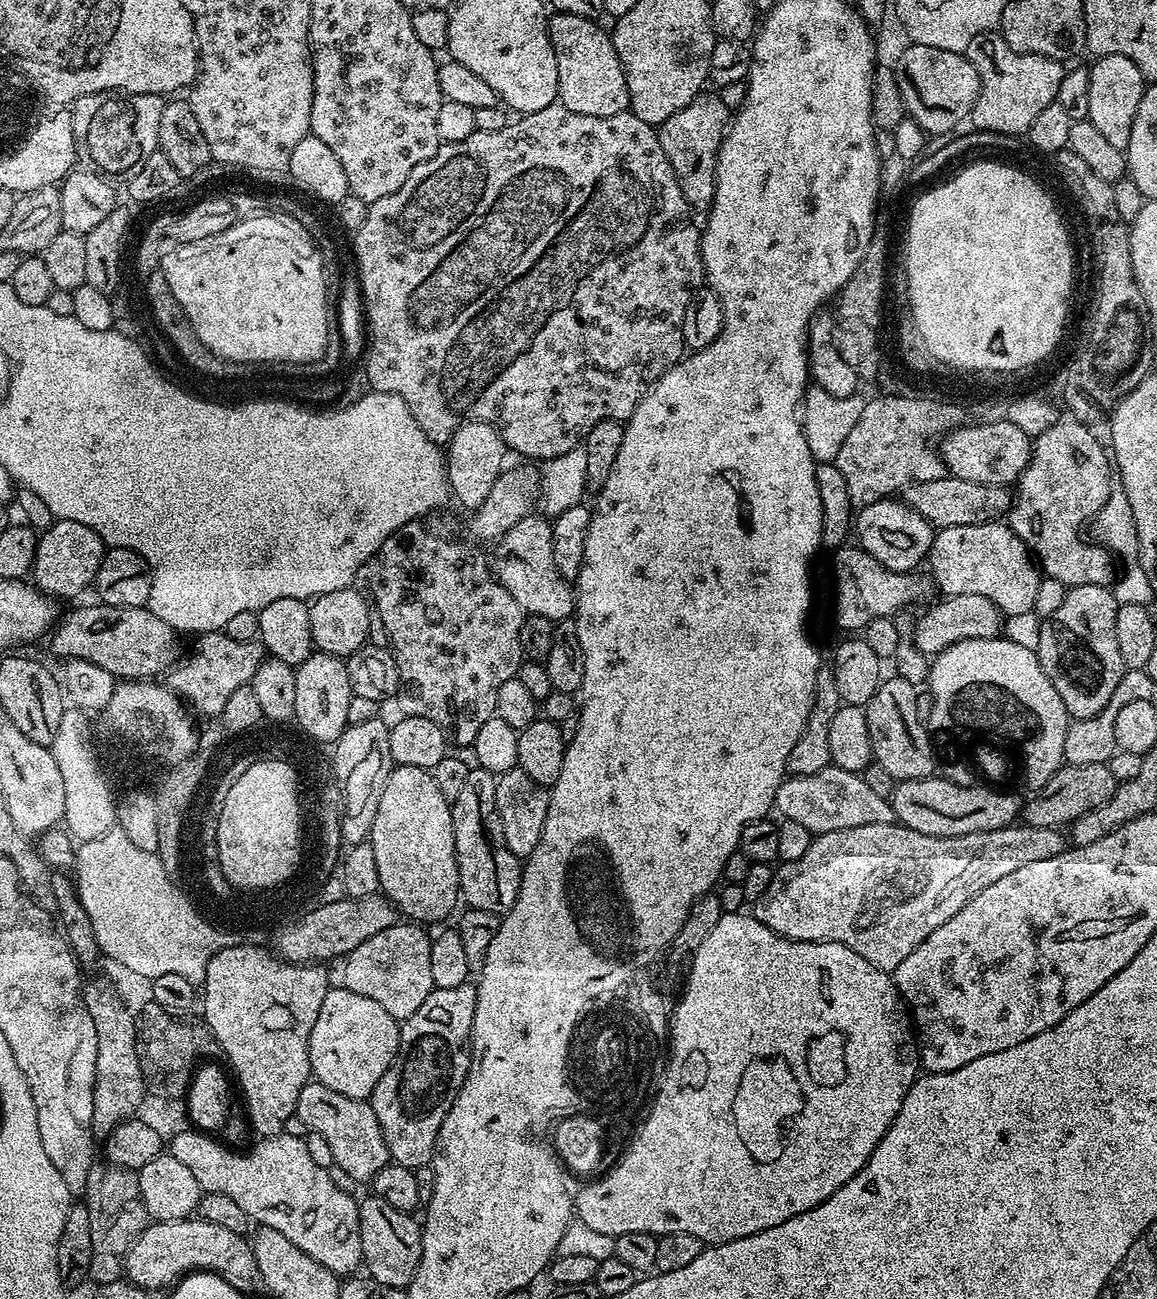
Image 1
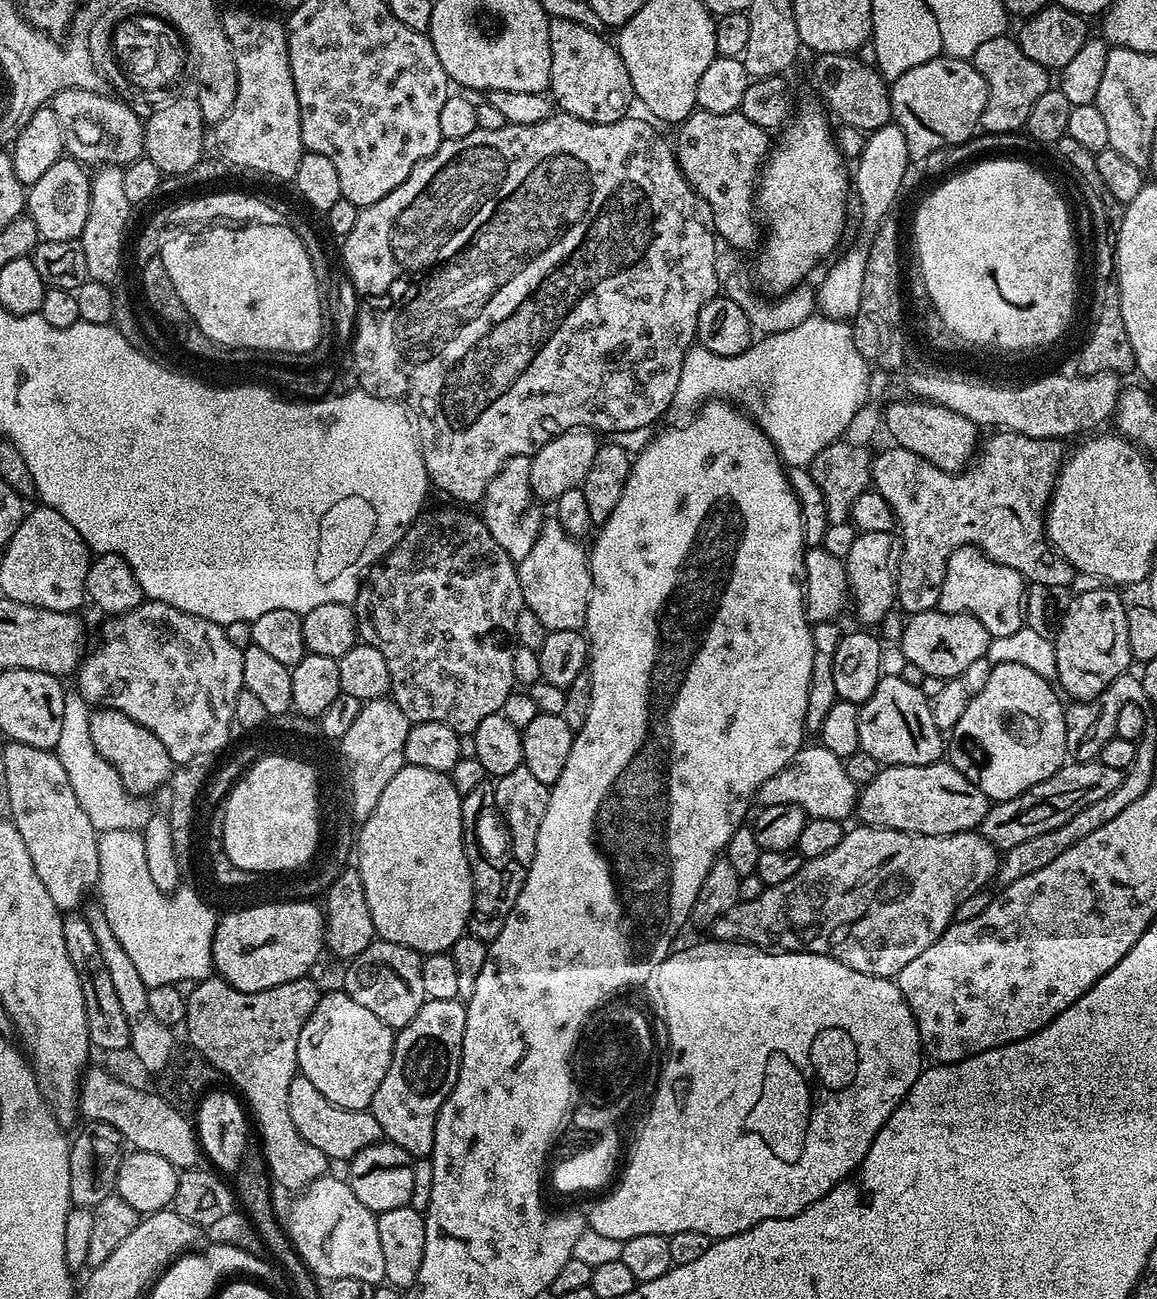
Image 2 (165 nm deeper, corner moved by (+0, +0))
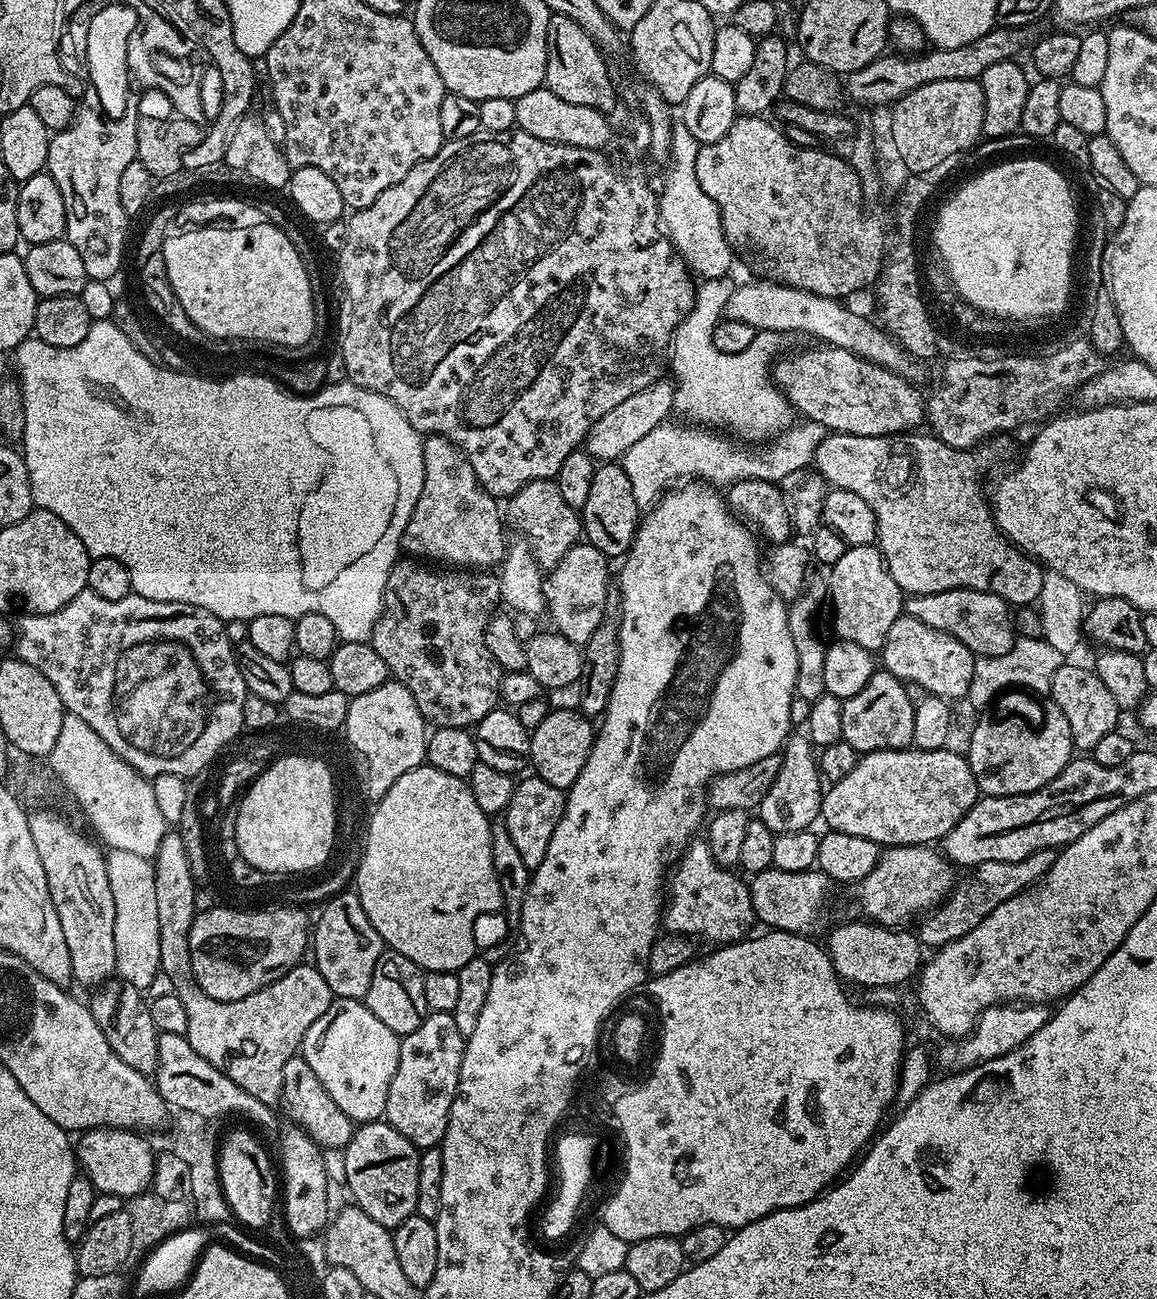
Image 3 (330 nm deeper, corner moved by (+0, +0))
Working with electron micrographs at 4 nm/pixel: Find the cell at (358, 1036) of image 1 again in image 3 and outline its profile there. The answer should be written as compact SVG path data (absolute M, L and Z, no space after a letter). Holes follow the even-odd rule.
M333 999L332 1004L306 1030L306 1038L302 1045L302 1055L304 1061L318 1074L318 1082L326 1086L326 1094L334 1098L334 1103L346 1114L353 1122L367 1122L378 1120L383 1117L386 1110L386 1094L390 1094L390 1082L394 1078L394 1070L398 1070L398 1058L400 1057L401 1037L390 1030L390 1026L382 1026L374 1014L370 1014L367 1004L363 1000L342 1000Z

